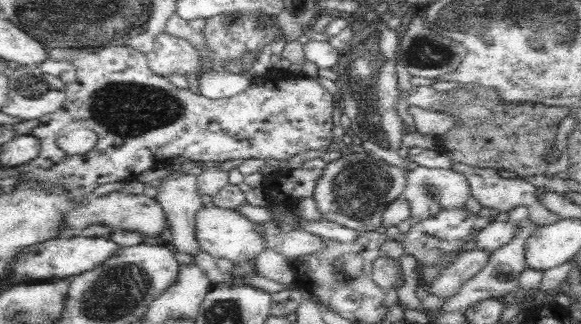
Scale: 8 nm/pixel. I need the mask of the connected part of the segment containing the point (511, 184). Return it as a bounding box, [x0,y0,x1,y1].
[451,163,561,225]

